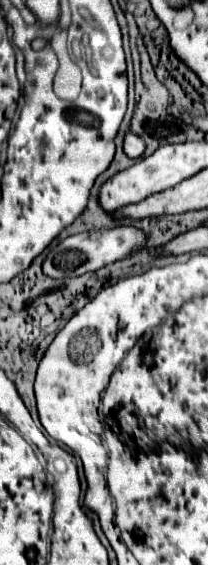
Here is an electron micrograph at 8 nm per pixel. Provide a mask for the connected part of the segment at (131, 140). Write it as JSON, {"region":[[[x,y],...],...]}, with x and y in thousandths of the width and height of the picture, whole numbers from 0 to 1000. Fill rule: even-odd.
{"region":[[[611,235],[611,239],[601,239],[591,260],[601,260],[601,271],[611,271],[620,278],[639,278],[639,281],[659,281],[659,278],[678,278],[678,274],[697,271],[697,253],[688,253],[688,246],[678,246],[668,239],[649,239],[649,235]]]}

